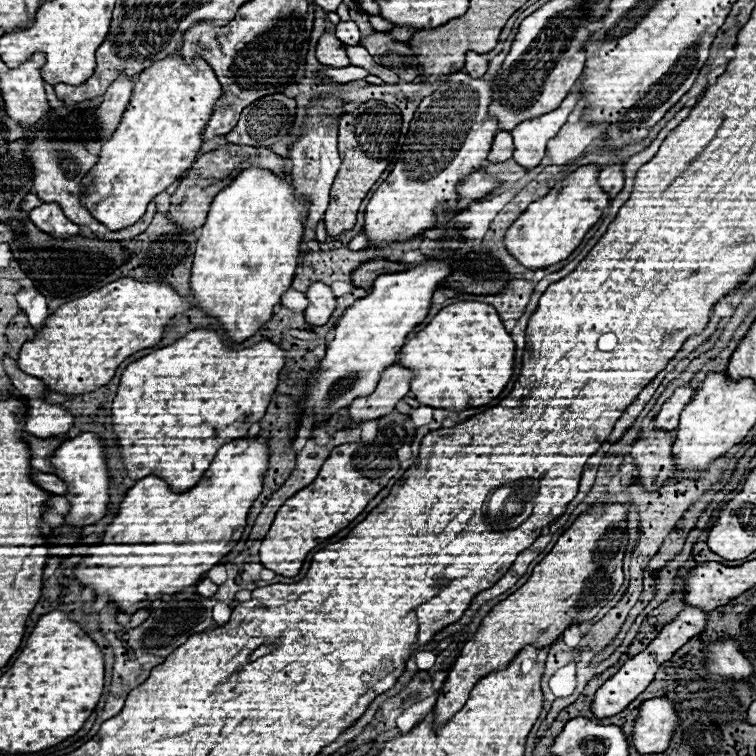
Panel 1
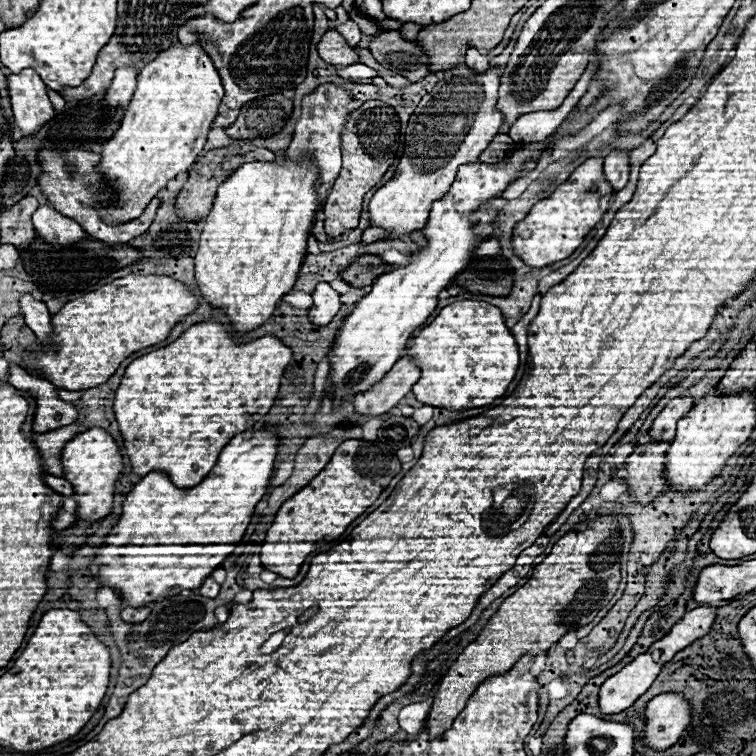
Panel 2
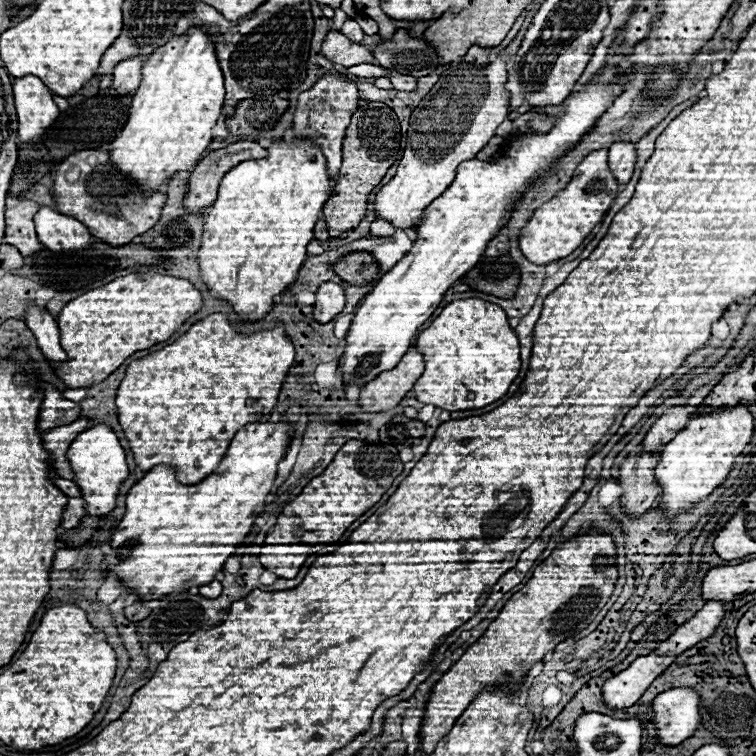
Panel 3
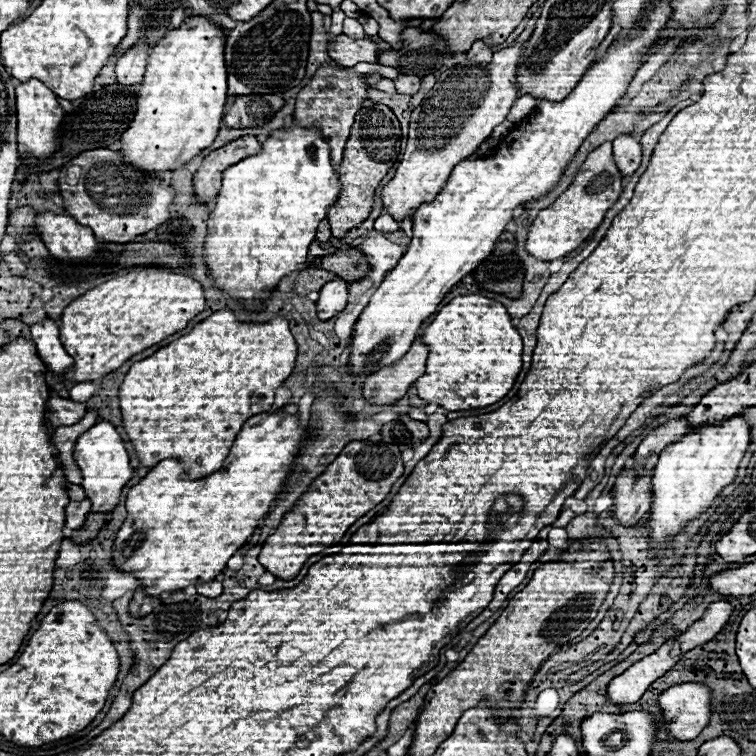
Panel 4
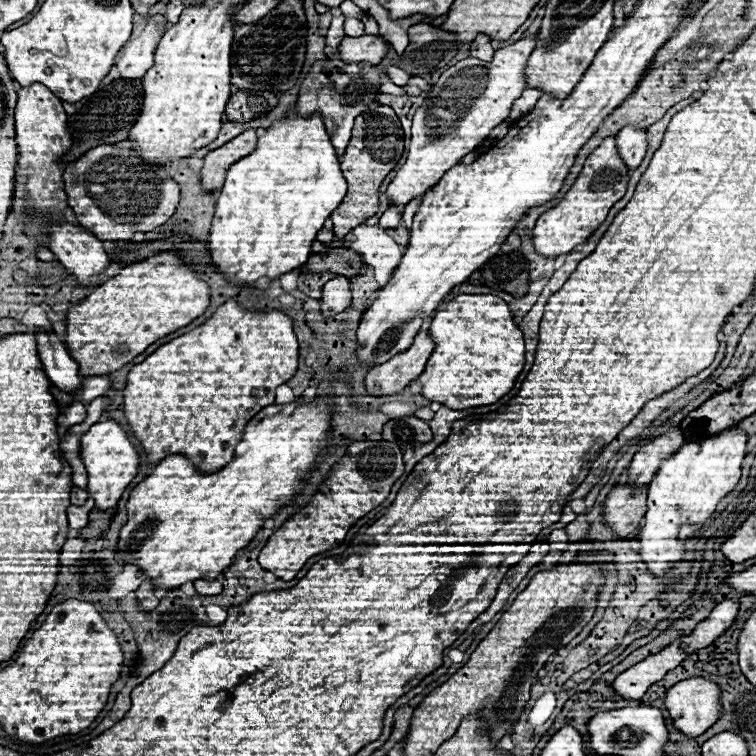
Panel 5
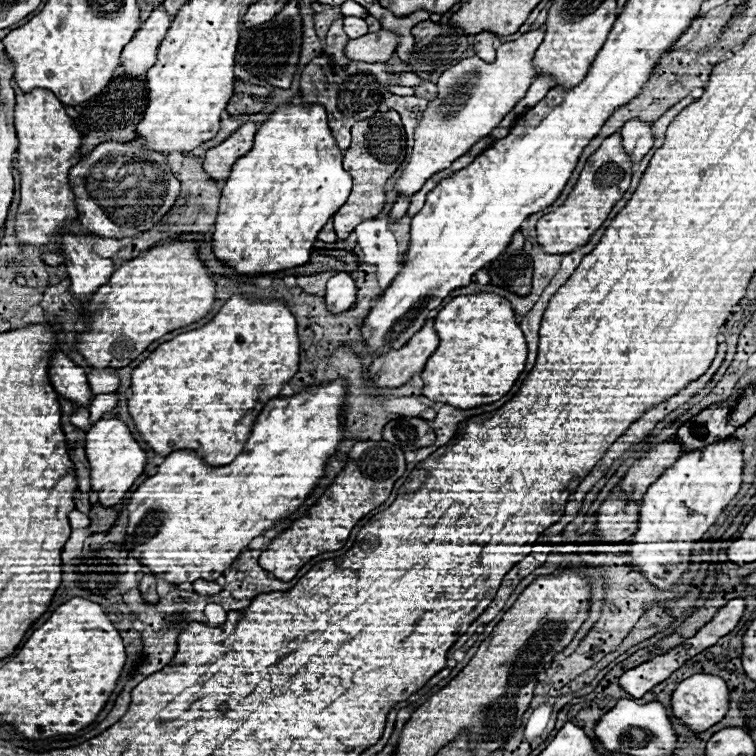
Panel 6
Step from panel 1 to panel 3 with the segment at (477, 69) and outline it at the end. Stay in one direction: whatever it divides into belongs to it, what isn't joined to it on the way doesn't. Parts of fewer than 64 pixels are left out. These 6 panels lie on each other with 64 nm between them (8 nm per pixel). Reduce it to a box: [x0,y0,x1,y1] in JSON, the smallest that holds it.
[464,44,488,64]

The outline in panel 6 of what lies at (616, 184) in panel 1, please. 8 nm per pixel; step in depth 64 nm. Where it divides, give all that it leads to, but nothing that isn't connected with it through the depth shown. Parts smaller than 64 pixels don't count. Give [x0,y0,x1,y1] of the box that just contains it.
[622,118,654,162]

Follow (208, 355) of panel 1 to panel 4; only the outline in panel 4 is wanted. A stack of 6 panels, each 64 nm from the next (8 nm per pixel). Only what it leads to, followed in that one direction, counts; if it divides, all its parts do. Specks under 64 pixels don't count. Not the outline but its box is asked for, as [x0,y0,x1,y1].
[120,308,296,478]

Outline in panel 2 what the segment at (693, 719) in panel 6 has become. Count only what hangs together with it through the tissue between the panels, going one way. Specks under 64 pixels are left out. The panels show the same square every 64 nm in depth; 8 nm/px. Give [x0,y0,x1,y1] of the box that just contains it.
[644,692,692,750]

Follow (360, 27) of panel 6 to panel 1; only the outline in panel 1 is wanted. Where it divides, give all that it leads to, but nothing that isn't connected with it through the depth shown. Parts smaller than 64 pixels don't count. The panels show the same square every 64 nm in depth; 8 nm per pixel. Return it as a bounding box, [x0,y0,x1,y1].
[336,20,362,46]

